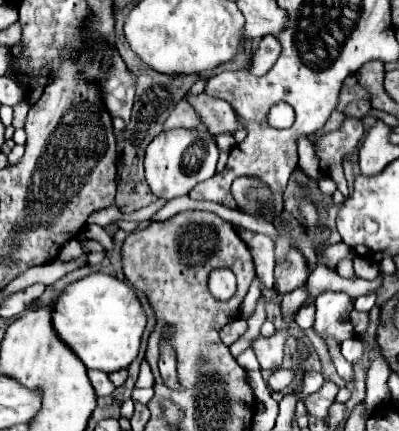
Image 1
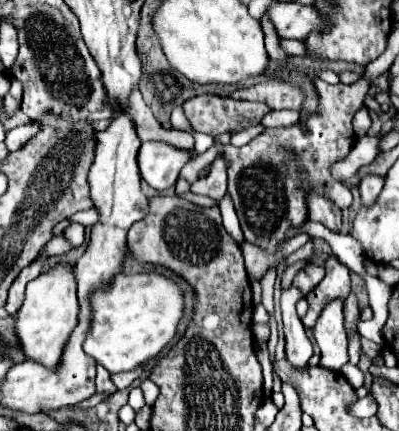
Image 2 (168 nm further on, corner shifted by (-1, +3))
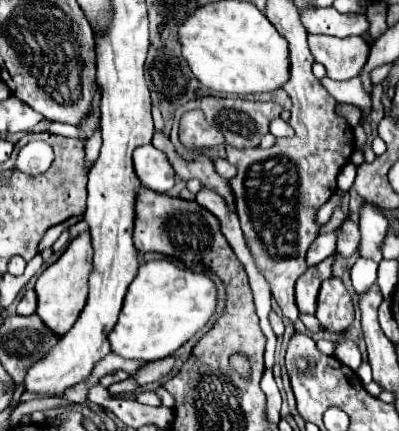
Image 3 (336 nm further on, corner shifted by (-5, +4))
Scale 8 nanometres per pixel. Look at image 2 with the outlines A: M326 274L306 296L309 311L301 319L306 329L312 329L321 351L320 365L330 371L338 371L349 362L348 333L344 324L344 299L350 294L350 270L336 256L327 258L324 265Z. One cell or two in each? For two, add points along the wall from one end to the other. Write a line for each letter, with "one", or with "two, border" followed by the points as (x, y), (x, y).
A: two, border (343, 300), (338, 298), (332, 299), (322, 309), (316, 323), (311, 328)

